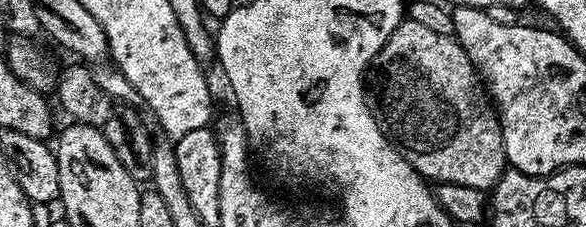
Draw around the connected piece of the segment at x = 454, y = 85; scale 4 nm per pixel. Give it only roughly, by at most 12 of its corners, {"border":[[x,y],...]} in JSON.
{"border":[[404,18],[369,113],[424,179],[489,191],[503,130],[454,34]]}

